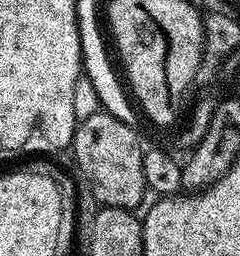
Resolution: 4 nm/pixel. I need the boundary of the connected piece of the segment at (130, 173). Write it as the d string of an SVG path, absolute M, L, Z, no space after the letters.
M100 111L89 115L75 126L75 138L69 146L75 158L74 168L91 189L100 206L134 210L141 195L148 189L143 170L145 145L139 142L136 130L113 115Z

